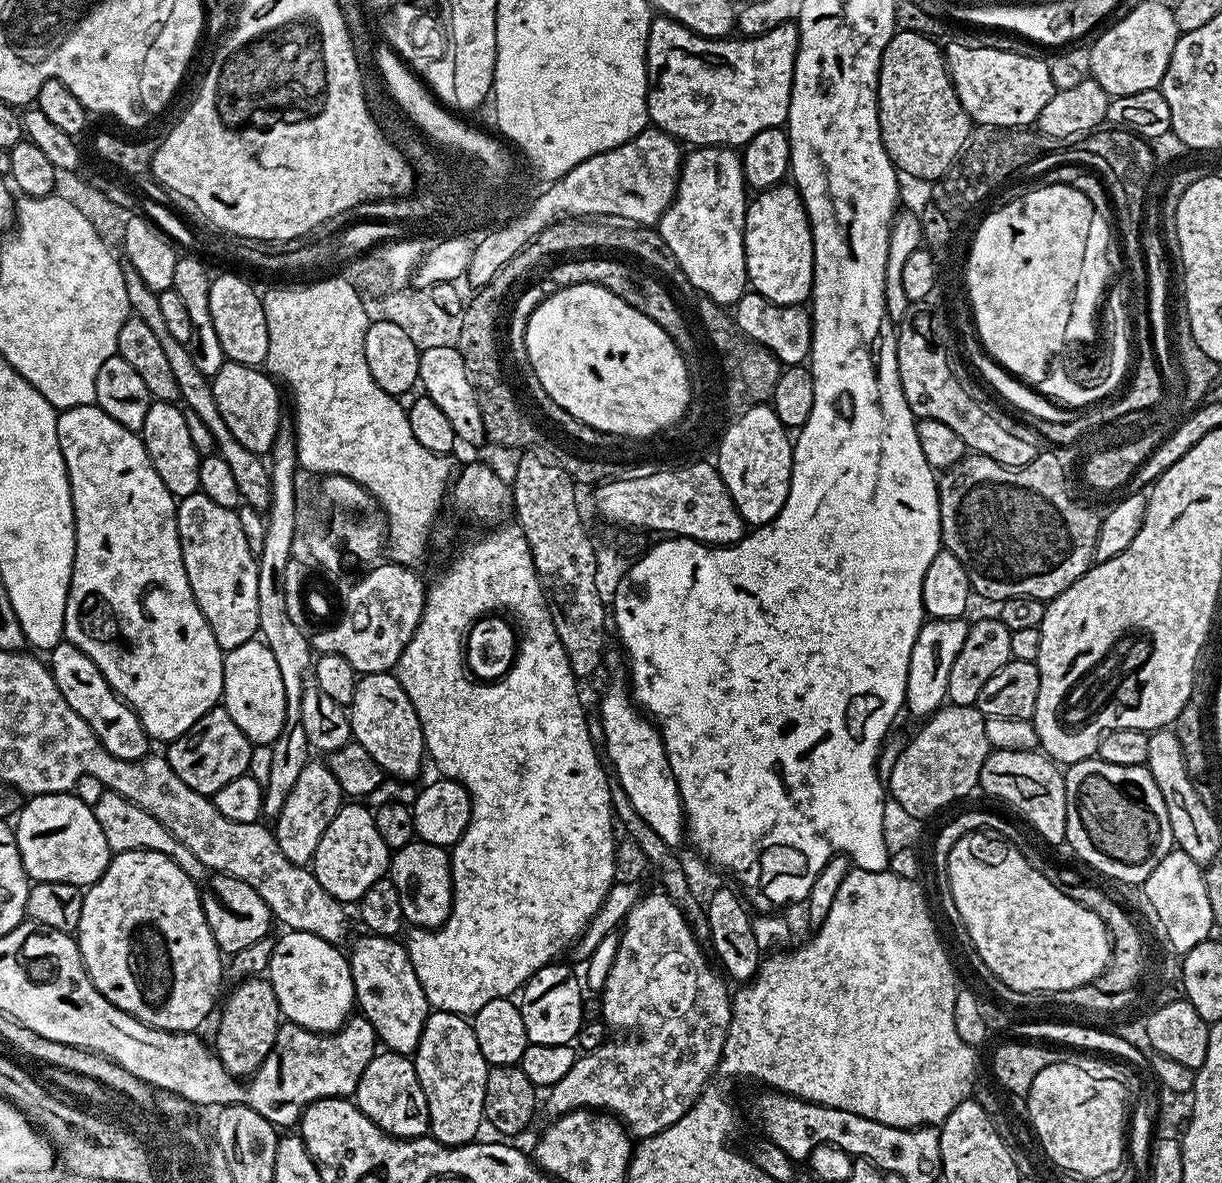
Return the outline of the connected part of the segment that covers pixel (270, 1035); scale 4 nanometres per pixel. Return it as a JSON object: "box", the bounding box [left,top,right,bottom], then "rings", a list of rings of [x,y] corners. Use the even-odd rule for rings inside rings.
{"box":[214,978,282,1078],"rings":[[[266,978],[243,980],[230,992],[232,993],[228,997],[223,997],[222,1007],[219,1009],[220,1021],[216,1024],[214,1051],[230,1075],[247,1078],[254,1075],[271,1054],[282,1017],[272,983]]]}

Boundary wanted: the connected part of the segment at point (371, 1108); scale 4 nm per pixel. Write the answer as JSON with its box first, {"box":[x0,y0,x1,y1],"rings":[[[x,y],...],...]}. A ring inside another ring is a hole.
{"box":[354,1051,429,1138],"rings":[[[381,1051],[362,1070],[362,1078],[354,1093],[354,1102],[384,1132],[397,1138],[429,1135],[428,1107],[422,1082],[418,1082],[416,1065],[407,1055]]]}

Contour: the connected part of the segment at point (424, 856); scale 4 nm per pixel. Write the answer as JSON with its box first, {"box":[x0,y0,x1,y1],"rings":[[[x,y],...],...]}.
{"box":[390,839,452,928],"rings":[[[419,839],[395,849],[390,856],[390,879],[402,894],[402,914],[409,925],[418,928],[440,928],[452,912],[451,903],[445,902],[450,896],[452,866],[447,847],[425,844]]]}

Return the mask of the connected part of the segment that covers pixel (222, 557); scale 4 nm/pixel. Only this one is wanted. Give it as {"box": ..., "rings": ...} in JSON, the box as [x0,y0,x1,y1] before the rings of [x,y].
{"box":[176,491,258,654],"rings":[[[202,491],[183,497],[176,505],[176,525],[178,538],[182,546],[182,562],[186,566],[186,578],[190,582],[190,590],[196,599],[198,610],[206,618],[210,630],[214,634],[214,642],[218,642],[220,651],[227,654],[238,646],[257,639],[258,626],[258,563],[257,553],[250,550],[246,543],[246,534],[242,534],[242,522],[239,511],[235,508],[218,506],[206,498]]]}

